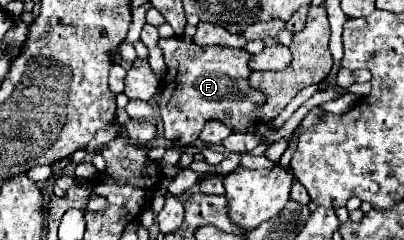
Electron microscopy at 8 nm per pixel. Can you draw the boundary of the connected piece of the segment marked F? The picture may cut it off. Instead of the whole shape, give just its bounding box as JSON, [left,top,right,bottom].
[155,29,263,169]

